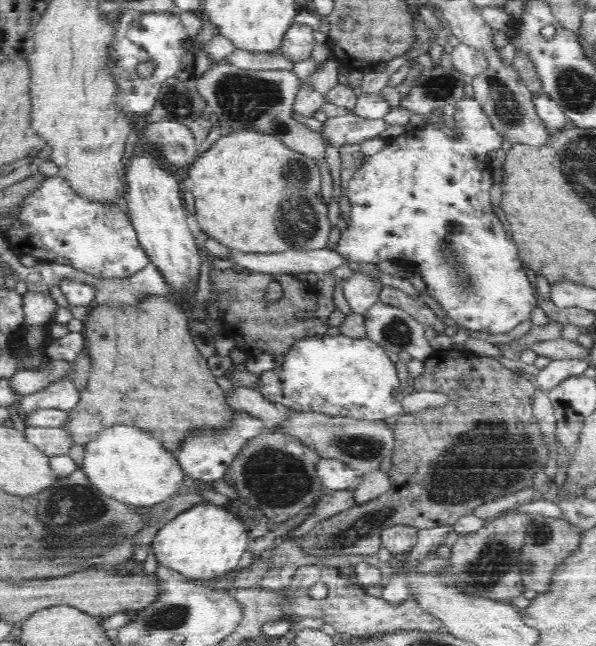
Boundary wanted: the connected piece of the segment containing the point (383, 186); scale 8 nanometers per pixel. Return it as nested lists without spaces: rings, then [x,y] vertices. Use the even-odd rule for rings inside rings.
[[[460,96],[456,104],[452,104],[452,124],[443,128],[442,121],[434,115],[429,116],[429,121],[424,129],[409,129],[403,135],[391,138],[380,152],[366,155],[364,164],[355,172],[353,178],[348,182],[348,198],[350,202],[351,224],[342,224],[340,241],[337,244],[338,253],[347,261],[352,263],[366,262],[378,264],[382,260],[389,260],[397,263],[409,274],[418,272],[426,284],[426,293],[432,304],[440,303],[444,312],[454,322],[464,326],[468,330],[488,332],[488,334],[502,334],[510,332],[521,322],[530,318],[532,310],[537,308],[537,299],[526,271],[518,260],[518,250],[514,242],[506,236],[504,226],[494,214],[494,206],[490,204],[490,189],[492,188],[492,156],[500,152],[503,142],[502,135],[492,126],[490,119],[484,112],[484,107],[475,99],[475,96]]]

